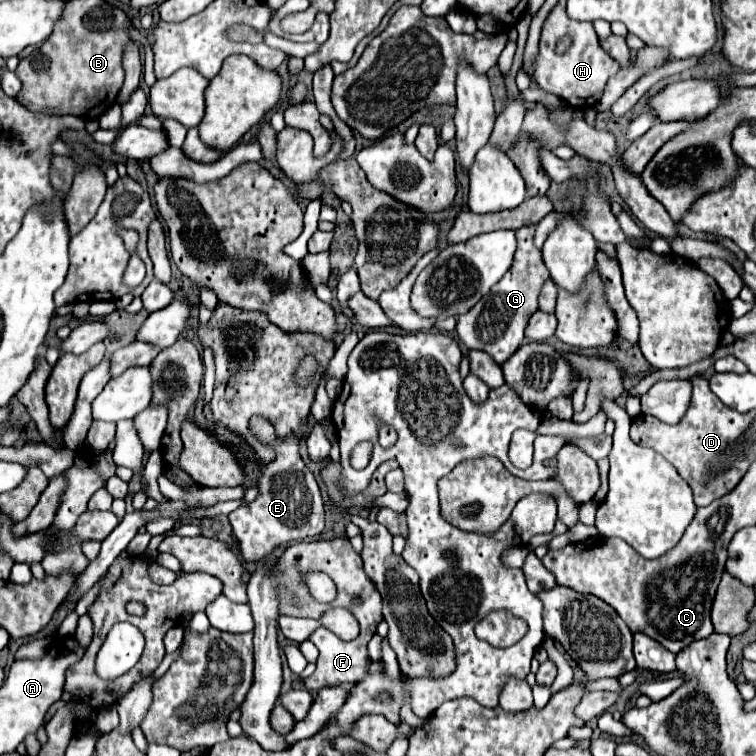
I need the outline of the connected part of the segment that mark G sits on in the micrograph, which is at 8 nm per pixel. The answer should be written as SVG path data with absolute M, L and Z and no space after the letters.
M517 239L515 261L507 275L503 275L503 279L493 285L493 291L489 291L489 295L485 295L485 299L481 299L473 311L457 319L459 341L467 349L489 353L497 365L503 365L523 343L523 331L529 317L537 311L537 297L545 279L549 279L549 273L545 271L541 251L533 245L533 239Z

